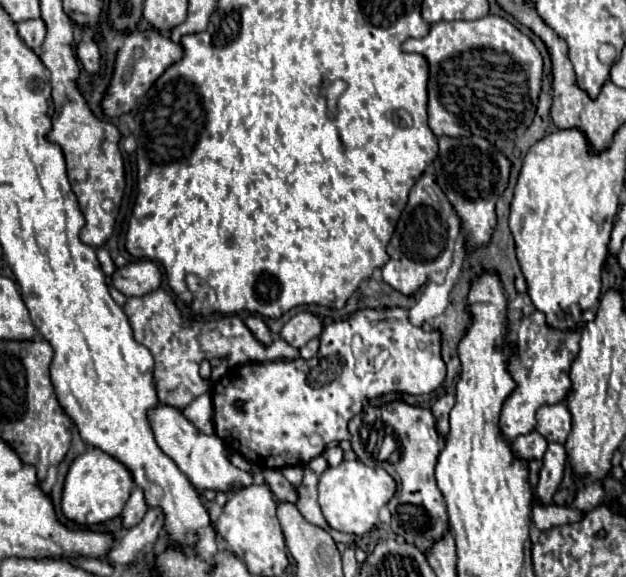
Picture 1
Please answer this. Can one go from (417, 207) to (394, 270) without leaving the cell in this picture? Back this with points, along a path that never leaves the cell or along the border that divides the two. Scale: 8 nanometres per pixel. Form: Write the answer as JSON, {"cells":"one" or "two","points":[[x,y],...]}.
{"cells":"one","points":[[409,241]]}

